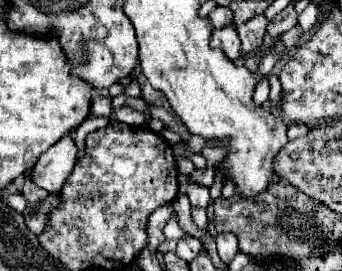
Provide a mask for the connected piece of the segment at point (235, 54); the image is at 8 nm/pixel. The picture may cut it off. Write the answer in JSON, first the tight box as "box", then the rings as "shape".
{"box":[210,24,240,62],"shape":[[[232,24],[224,26],[220,30],[214,30],[210,46],[220,48],[226,54],[226,58],[232,62],[236,62],[240,58],[240,38],[238,38],[236,28]]]}

